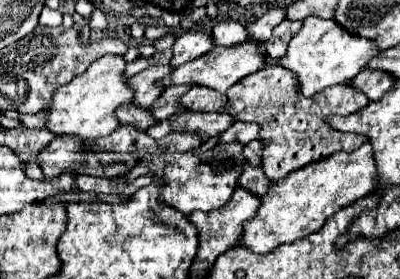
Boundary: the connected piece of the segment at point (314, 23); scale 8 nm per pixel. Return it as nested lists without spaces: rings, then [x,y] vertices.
[[[309,17],[303,21],[301,31],[297,31],[295,37],[289,41],[287,53],[277,61],[277,65],[285,67],[295,75],[299,95],[311,97],[331,85],[349,83],[375,55],[379,55],[379,51],[373,41],[347,33],[333,19]]]

